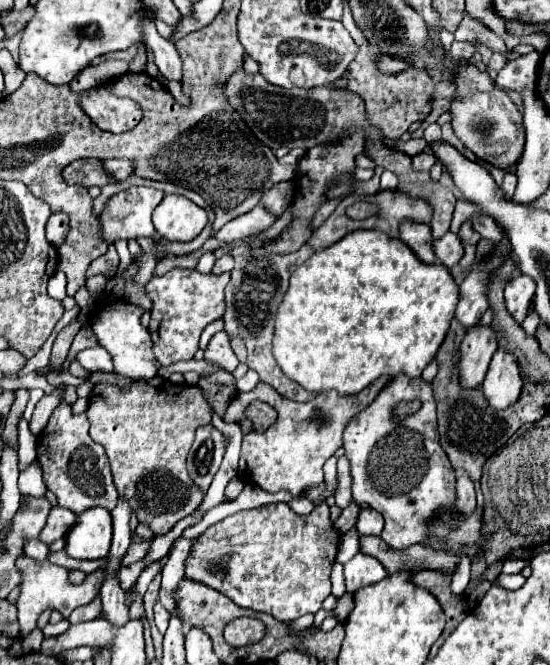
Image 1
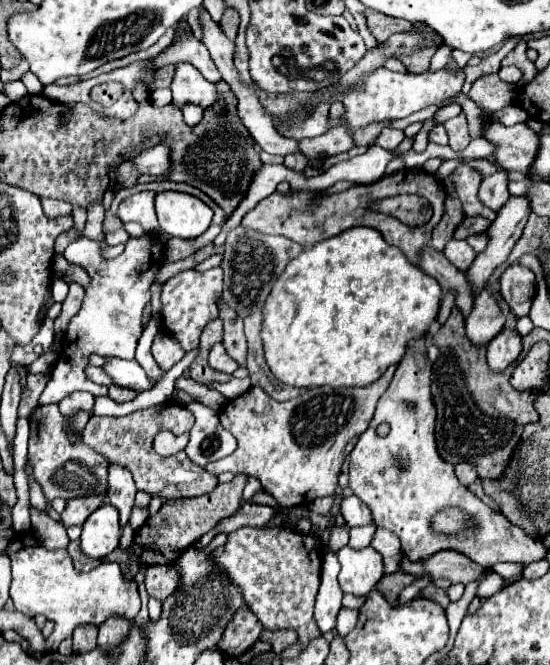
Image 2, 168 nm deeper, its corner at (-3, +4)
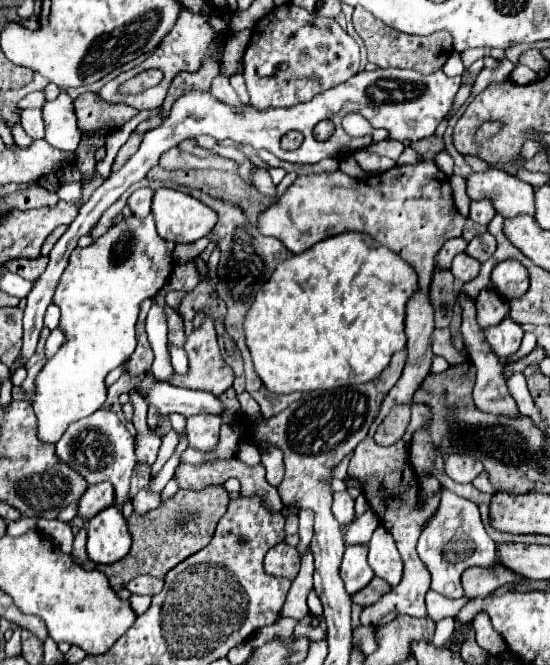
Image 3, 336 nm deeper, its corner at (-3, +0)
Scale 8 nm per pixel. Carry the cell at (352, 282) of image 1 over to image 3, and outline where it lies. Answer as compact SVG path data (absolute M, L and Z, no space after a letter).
M360 233L328 237L304 253L280 261L244 317L244 337L258 377L268 391L278 395L358 385L376 379L388 367L392 355L406 347L404 311L416 289L416 271L396 253Z

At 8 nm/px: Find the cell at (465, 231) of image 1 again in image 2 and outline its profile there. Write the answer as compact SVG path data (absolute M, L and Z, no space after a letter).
M476 233L476 235L470 235L466 241L476 253L480 253L480 251L484 251L484 247L488 243L488 235L486 233Z

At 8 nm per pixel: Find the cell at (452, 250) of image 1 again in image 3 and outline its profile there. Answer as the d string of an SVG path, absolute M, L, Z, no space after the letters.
M466 253L456 255L456 259L454 259L454 263L452 263L452 273L454 273L454 277L456 277L458 281L468 283L468 281L472 281L472 279L478 275L478 271L480 271L480 263L478 263L476 259L472 259L472 257L466 255Z

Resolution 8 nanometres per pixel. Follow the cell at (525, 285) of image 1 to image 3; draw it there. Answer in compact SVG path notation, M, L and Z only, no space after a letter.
M516 259L500 261L492 269L492 285L506 299L520 297L528 289L528 271Z

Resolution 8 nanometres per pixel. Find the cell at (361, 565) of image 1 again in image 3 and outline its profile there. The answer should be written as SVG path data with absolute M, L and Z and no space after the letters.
M368 543L348 545L344 551L344 559L340 565L340 577L344 581L348 595L360 591L360 587L366 587L374 577L374 571L368 565L366 555L368 555Z

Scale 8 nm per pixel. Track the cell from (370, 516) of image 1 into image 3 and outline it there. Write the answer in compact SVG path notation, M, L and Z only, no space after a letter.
M348 491L332 495L332 515L340 525L348 525L354 519L354 499Z

